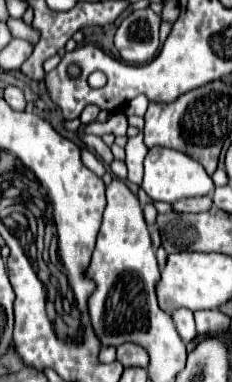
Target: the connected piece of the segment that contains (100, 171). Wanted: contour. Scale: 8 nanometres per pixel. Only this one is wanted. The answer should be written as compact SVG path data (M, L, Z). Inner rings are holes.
M81 149L81 159L83 159L83 165L85 165L87 169L91 169L97 177L103 177L103 175L105 175L105 167L103 167L103 163L101 163L91 151Z

